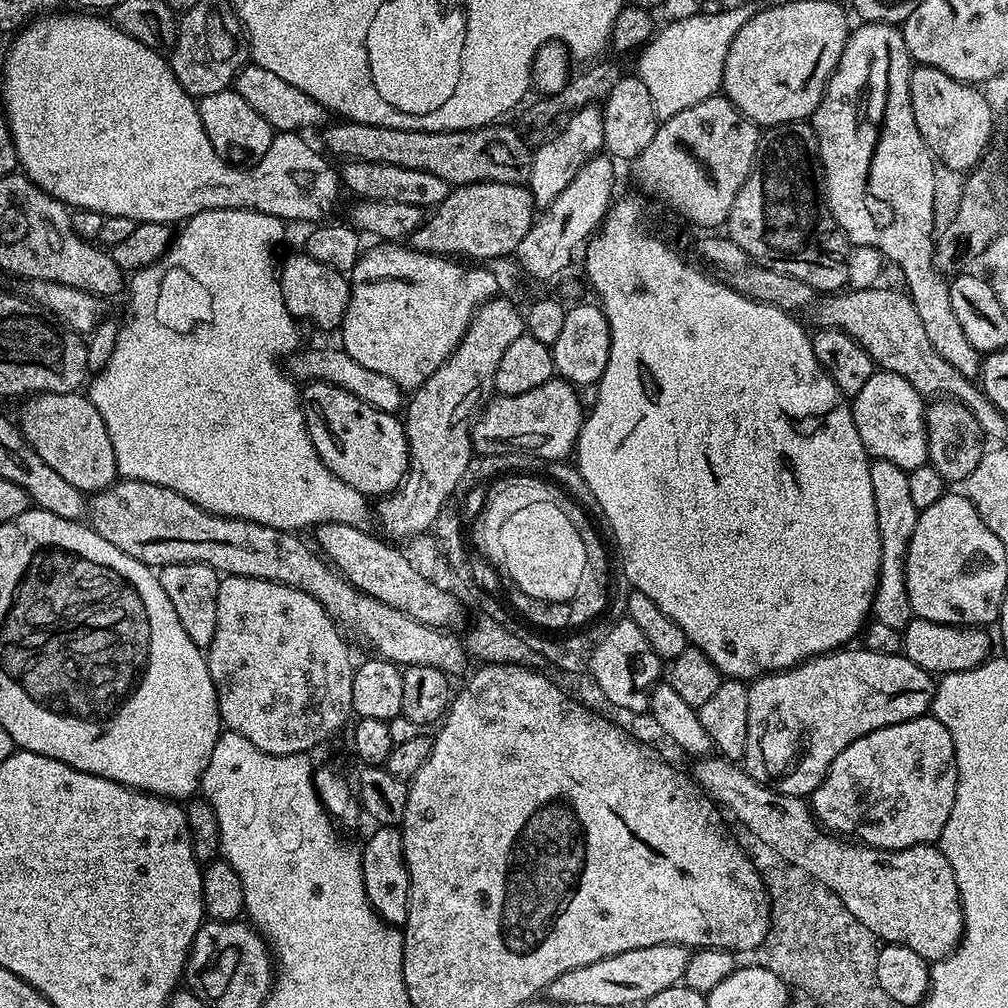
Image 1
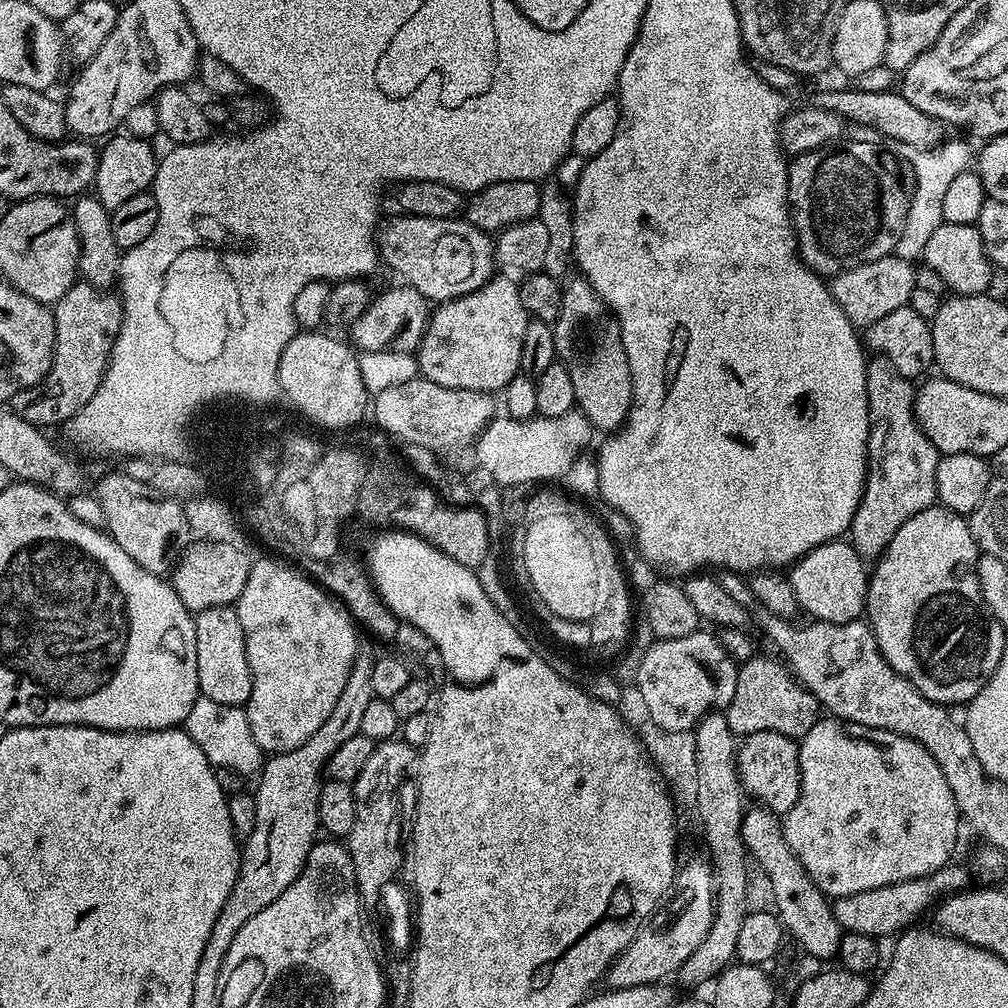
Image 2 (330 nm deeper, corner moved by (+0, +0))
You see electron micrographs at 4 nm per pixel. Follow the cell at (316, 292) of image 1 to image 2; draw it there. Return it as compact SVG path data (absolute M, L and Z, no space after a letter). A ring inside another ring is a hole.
M407 286L399 287L386 289L377 300L375 297L364 309L364 313L350 325L351 343L361 353L399 350L412 354L419 348L424 331L428 329L430 302L425 296L418 294L418 290Z

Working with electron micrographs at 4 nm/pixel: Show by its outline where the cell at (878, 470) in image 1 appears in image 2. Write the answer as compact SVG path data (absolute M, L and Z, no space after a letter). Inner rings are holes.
M872 359L866 364L868 477L850 529L850 543L865 558L879 558L906 521L937 503L936 475L942 455L916 420L913 381L898 374L889 360Z

